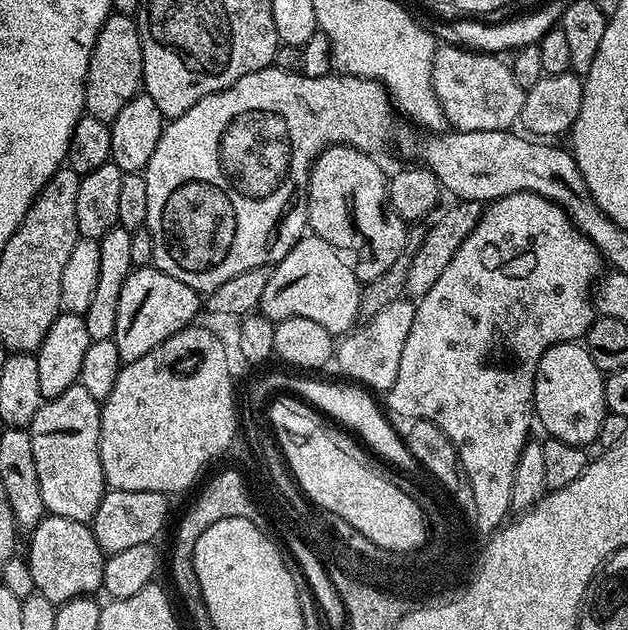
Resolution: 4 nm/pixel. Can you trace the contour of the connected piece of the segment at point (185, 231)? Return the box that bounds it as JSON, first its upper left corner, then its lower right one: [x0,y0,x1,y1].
[143,66,395,294]

